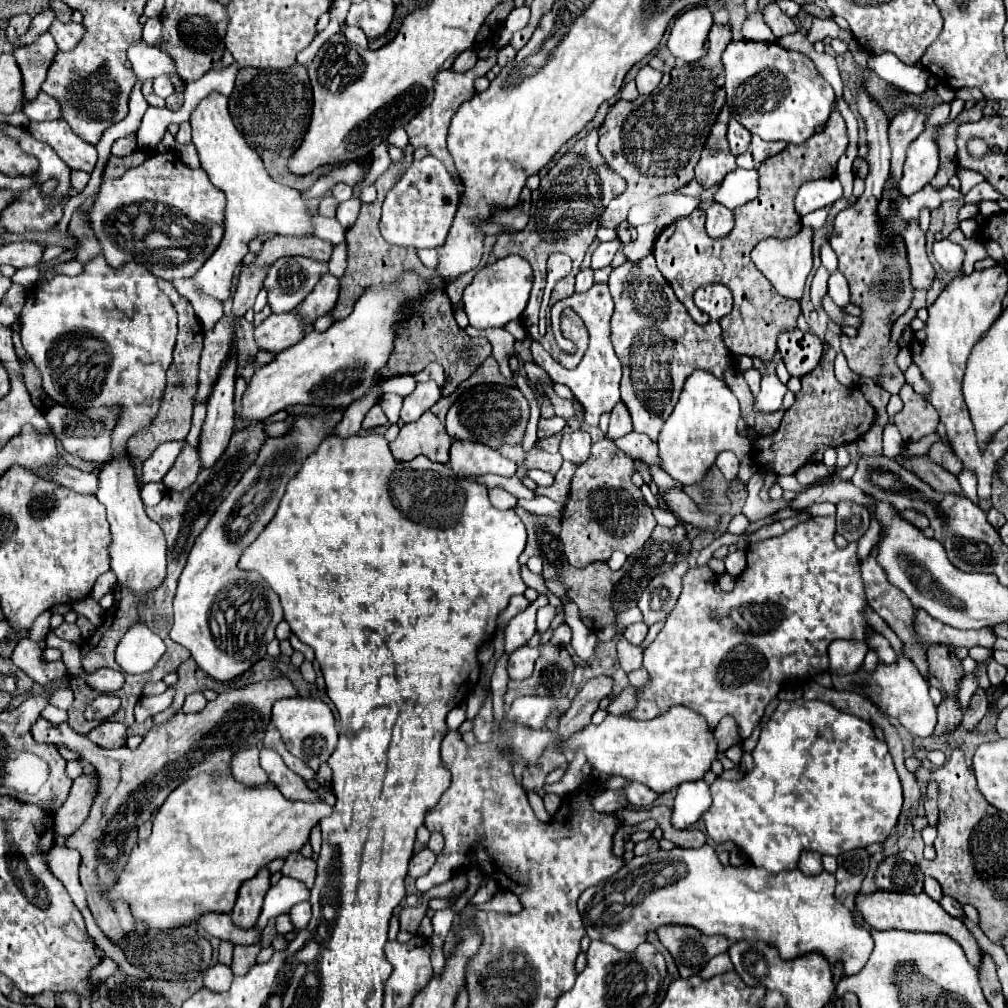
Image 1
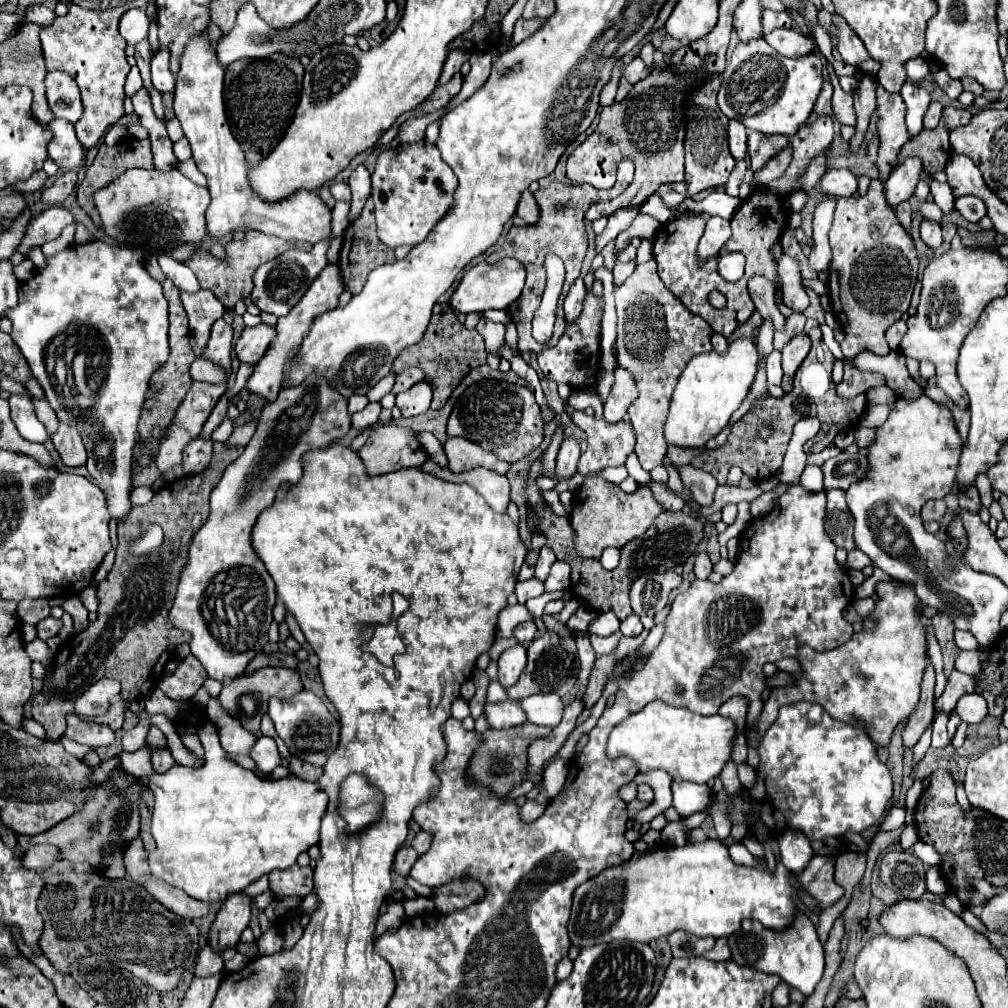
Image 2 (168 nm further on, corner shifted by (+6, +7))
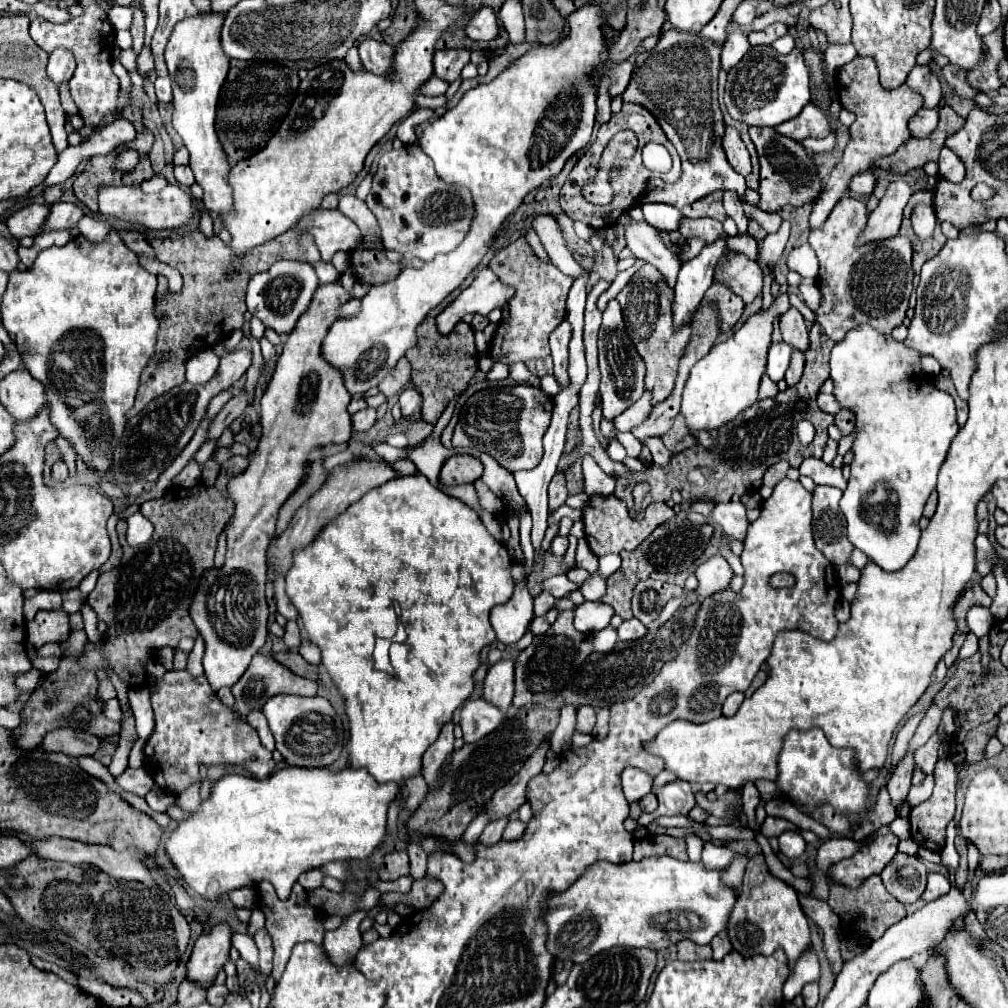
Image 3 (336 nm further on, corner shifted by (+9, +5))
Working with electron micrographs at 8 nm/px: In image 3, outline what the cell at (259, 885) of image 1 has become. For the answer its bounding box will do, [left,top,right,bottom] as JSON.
[188,921,232,987]

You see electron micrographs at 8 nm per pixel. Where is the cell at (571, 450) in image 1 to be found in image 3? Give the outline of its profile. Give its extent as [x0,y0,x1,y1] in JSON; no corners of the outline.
[548,471,568,511]

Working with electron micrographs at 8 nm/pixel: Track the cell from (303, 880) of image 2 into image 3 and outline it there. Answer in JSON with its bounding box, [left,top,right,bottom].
[258,881,324,979]

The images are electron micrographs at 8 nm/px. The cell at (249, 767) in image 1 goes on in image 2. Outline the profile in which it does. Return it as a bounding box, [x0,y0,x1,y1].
[207,699,255,755]

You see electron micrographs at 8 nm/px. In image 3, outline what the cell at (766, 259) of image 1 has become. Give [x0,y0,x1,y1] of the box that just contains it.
[780,307,808,351]

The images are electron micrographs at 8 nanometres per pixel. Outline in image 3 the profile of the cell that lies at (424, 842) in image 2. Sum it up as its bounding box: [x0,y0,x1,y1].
[408,845,426,879]

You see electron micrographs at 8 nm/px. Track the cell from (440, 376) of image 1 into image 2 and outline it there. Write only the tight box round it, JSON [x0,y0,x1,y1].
[391,367,425,395]

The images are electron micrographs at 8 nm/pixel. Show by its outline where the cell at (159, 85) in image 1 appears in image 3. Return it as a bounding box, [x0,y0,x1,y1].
[156,79,172,103]

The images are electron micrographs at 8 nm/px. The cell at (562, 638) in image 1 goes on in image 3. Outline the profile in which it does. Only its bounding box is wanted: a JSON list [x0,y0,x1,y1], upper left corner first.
[574,601,614,633]

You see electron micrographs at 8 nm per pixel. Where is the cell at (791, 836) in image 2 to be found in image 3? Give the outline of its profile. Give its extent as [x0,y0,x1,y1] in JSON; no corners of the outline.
[778,831,806,859]

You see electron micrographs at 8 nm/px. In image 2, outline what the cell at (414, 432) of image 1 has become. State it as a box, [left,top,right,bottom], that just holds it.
[359,425,427,477]

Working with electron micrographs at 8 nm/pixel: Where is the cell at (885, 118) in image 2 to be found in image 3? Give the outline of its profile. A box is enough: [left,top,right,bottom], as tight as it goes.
[810,57,922,229]

